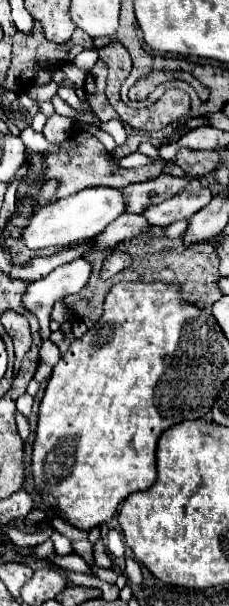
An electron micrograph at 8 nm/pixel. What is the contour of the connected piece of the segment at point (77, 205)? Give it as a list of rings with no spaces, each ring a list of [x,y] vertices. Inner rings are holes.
[[[87,187],[69,197],[63,197],[47,207],[41,207],[33,213],[29,225],[23,231],[23,243],[29,249],[43,249],[43,247],[69,247],[73,243],[87,241],[105,227],[125,213],[125,201],[119,189],[113,187]]]

